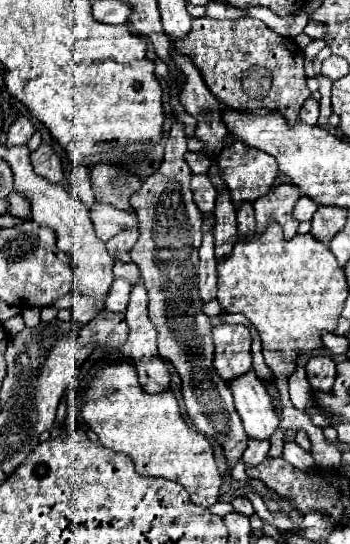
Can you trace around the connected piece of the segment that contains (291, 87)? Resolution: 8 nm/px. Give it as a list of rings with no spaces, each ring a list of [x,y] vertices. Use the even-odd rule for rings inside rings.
[[[243,16],[239,20],[213,20],[213,18],[193,18],[193,28],[185,38],[173,42],[177,54],[187,56],[195,68],[201,72],[207,88],[219,102],[235,110],[251,110],[263,114],[265,110],[277,108],[289,122],[297,122],[301,104],[305,102],[311,92],[305,86],[305,70],[303,70],[303,52],[297,46],[295,58],[295,44],[289,38],[283,38],[269,30],[261,20]],[[255,66],[267,68],[271,74],[271,90],[265,98],[253,100],[243,90],[243,76],[253,70]]]

